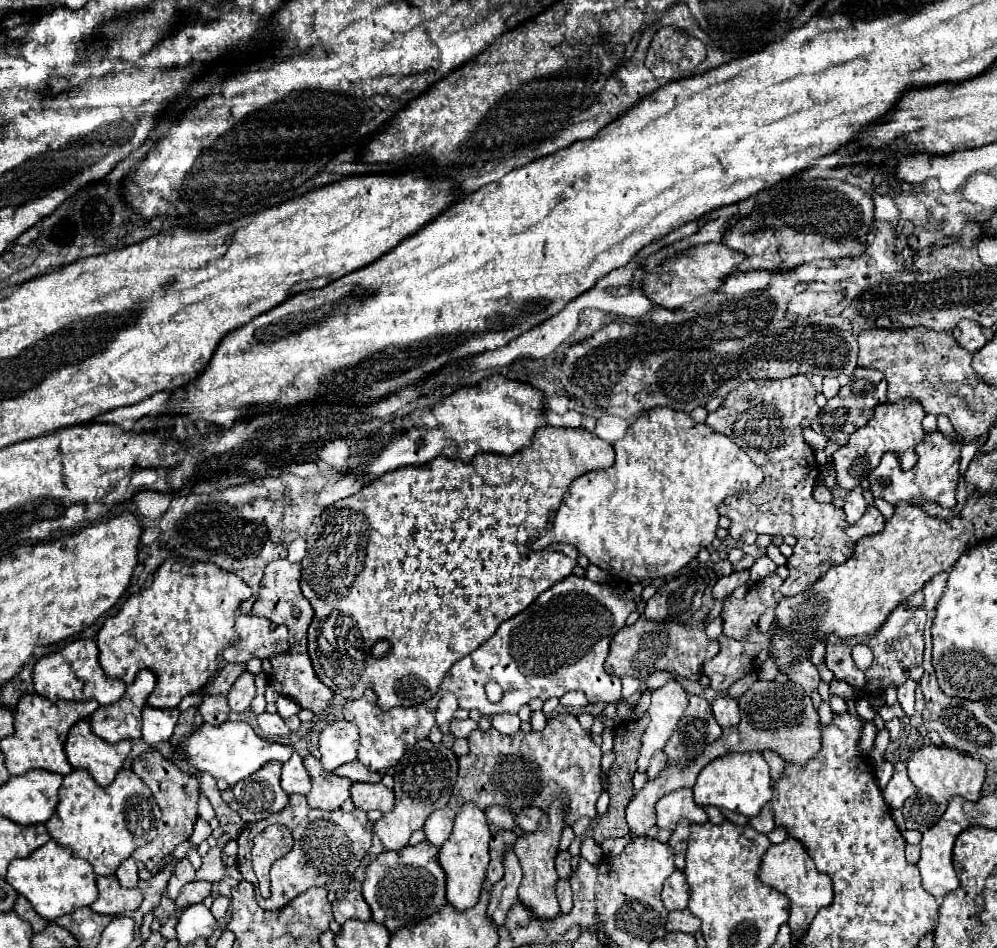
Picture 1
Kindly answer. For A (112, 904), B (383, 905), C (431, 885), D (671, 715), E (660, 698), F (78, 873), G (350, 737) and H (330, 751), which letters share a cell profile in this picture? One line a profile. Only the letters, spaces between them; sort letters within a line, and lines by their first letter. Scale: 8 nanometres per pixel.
A
B C
D E
F
G H

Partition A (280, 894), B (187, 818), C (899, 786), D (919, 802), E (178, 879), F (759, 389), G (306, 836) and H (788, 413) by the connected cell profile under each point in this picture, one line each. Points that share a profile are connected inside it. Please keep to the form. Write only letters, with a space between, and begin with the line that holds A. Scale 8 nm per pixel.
A G
B
C
D
E
F H

